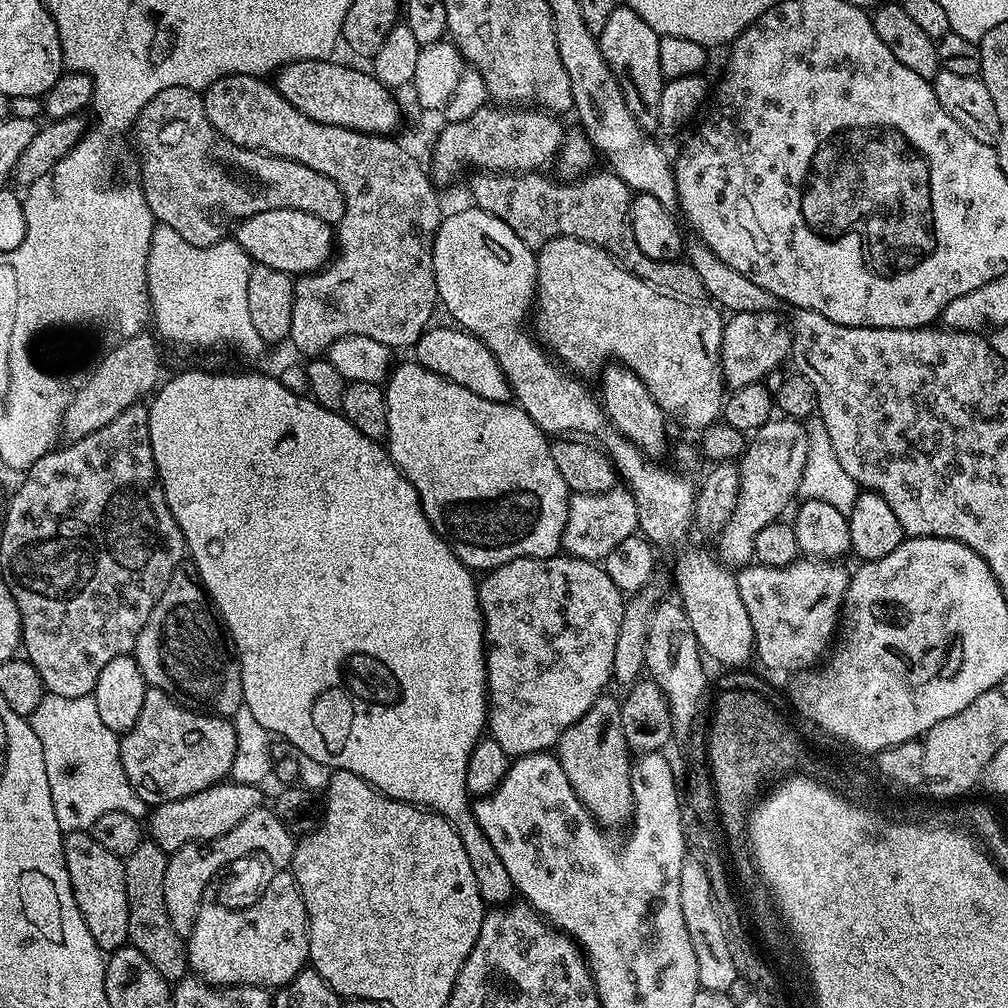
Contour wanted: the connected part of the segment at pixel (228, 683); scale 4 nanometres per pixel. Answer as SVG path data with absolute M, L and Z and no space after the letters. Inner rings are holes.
M191 562L178 565L174 574L170 574L170 583L166 590L162 590L158 606L150 610L150 618L146 618L146 626L142 626L138 634L134 655L149 688L167 692L173 698L183 698L184 707L192 709L193 712L232 718L244 706L240 662L234 658L234 645L204 590L196 565Z

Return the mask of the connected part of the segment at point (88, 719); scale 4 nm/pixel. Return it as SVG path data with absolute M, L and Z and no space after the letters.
M46 694L30 717L30 723L34 734L38 734L38 742L42 742L54 818L58 818L61 832L87 832L110 810L122 810L137 818L149 815L149 805L134 794L126 770L122 770L120 736L102 723L91 695L62 698Z

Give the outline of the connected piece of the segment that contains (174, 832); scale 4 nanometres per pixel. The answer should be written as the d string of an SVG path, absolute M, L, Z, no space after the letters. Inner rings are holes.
M221 782L211 784L206 790L193 796L155 805L146 820L147 835L161 850L169 854L187 844L213 840L226 834L226 830L234 830L234 826L238 826L238 822L242 822L246 814L261 808L265 800L260 791L261 789L254 785Z

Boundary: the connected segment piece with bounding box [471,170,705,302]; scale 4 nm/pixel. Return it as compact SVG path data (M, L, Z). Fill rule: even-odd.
M480 170L473 175L476 177L472 180L471 203L506 222L506 226L510 226L510 230L514 230L514 234L518 234L518 238L522 238L522 242L526 242L530 249L539 250L547 240L553 240L558 235L573 236L598 246L629 272L660 291L693 302L699 301L705 293L702 278L698 278L698 270L694 270L694 266L683 259L646 258L646 254L638 250L638 242L634 242L634 230L630 226L630 206L634 195L632 189L615 172L596 171L589 171L571 182L555 184L550 177L543 176L545 173L540 170L519 174Z

